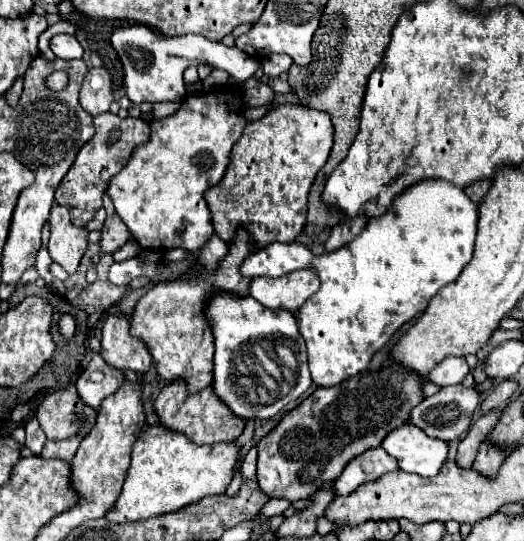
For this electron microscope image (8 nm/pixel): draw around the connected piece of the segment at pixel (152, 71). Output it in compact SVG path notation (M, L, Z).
M132 24L120 26L110 34L110 44L118 52L124 66L124 88L126 96L134 104L142 102L182 102L186 96L186 84L182 72L188 66L208 64L212 68L226 70L234 80L246 82L256 72L256 60L242 52L236 46L224 46L222 42L212 42L200 34L182 34L182 36L164 36L150 26Z

